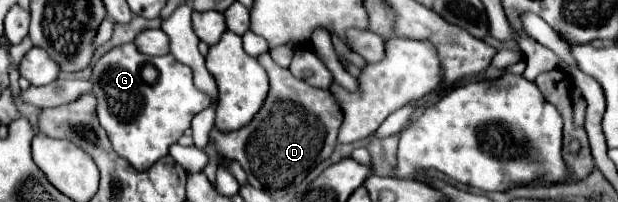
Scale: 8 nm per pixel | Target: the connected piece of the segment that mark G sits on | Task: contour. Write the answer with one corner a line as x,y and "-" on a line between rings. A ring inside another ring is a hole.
135,43
115,47
107,55
97,59
93,63
91,83
93,95
97,97
97,115
101,127
107,131
111,143
115,145
115,151
139,171
147,171
157,159
167,155
169,147
177,143
185,129
191,127
191,119
211,105
211,97
195,87
193,71
187,65
175,61
173,55
163,57
145,55
135,47

